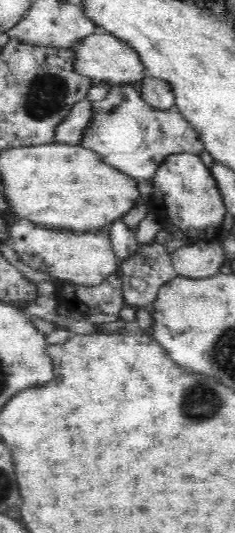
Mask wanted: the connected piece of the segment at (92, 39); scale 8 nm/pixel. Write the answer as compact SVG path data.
M93 33L81 39L79 48L74 50L74 66L77 74L92 79L96 86L131 85L149 77L139 53L111 33Z

